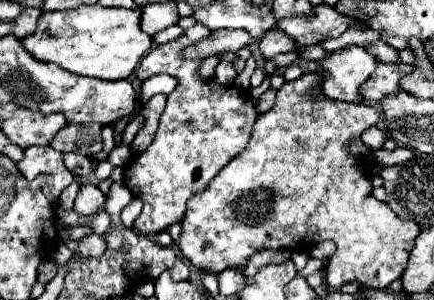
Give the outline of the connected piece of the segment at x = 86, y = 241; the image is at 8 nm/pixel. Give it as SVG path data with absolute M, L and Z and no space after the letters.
M90 234L90 236L84 236L84 238L80 238L78 240L78 254L80 256L100 256L102 252L104 252L104 240L100 238L100 236L96 236L96 234Z

